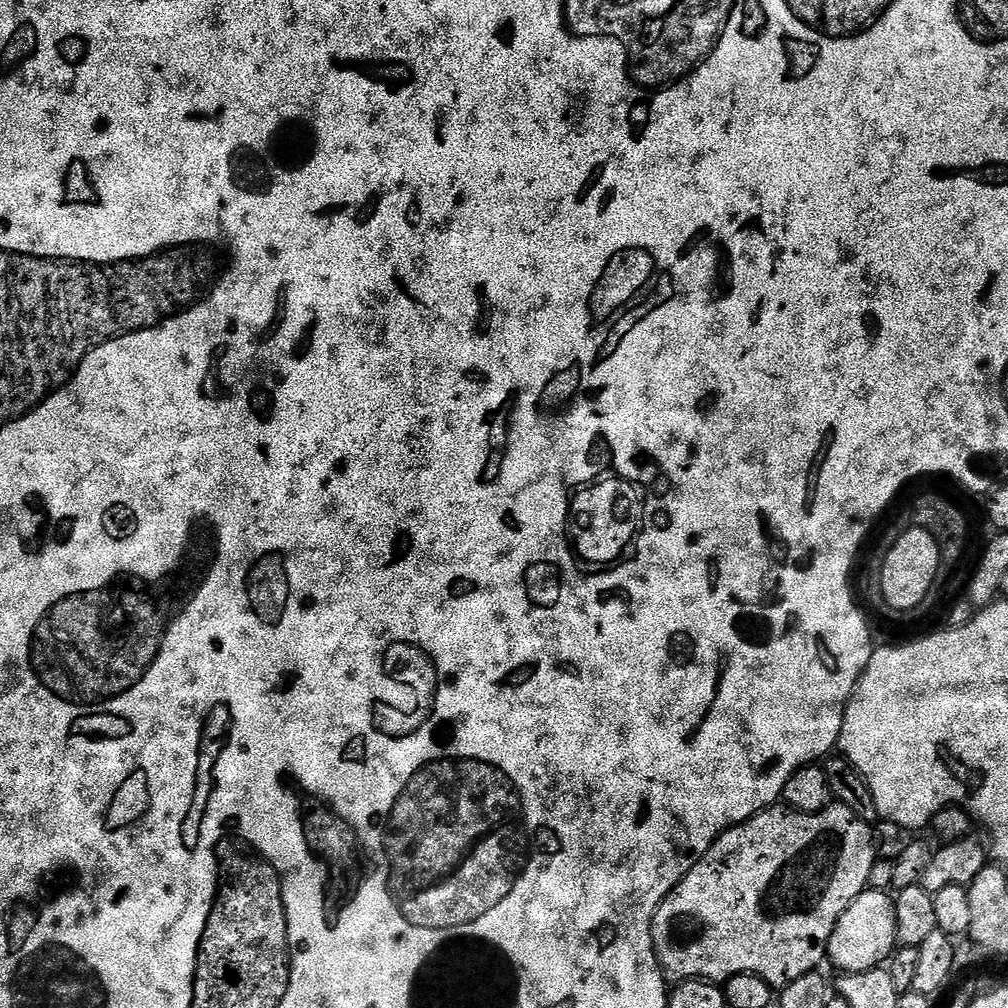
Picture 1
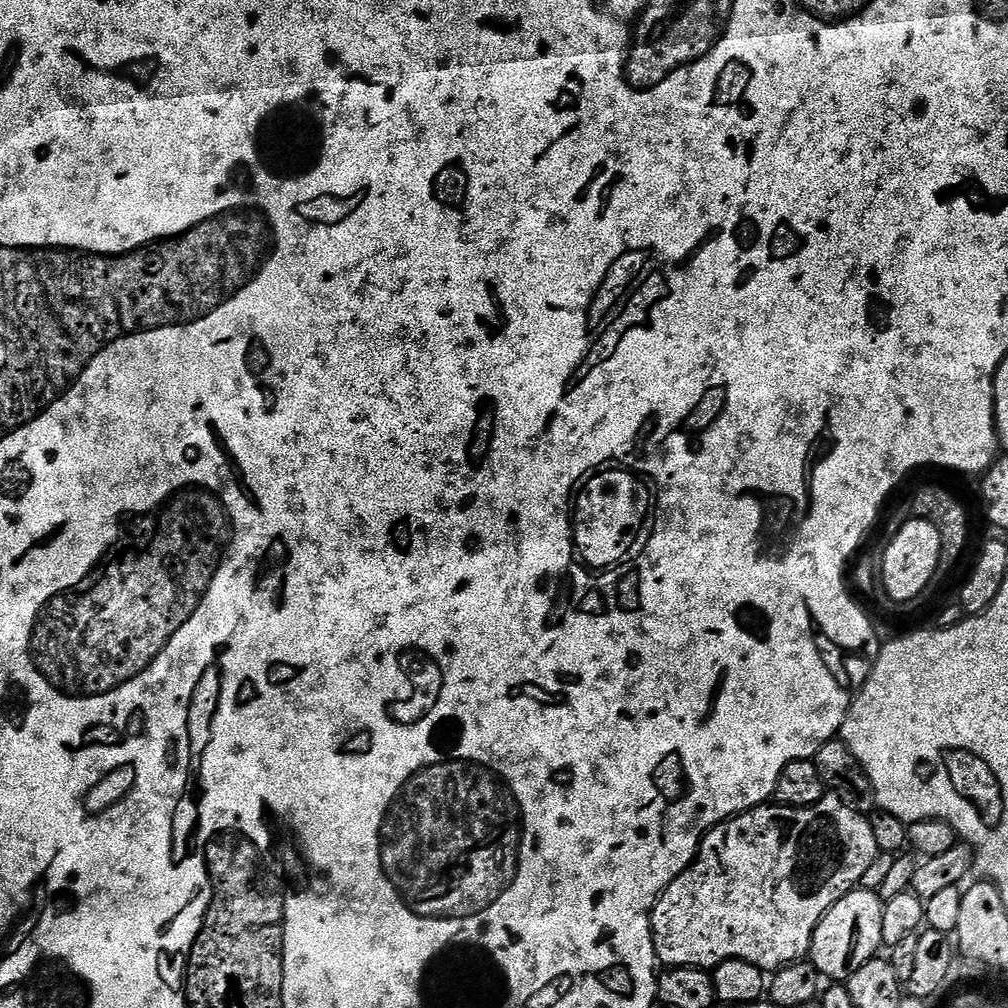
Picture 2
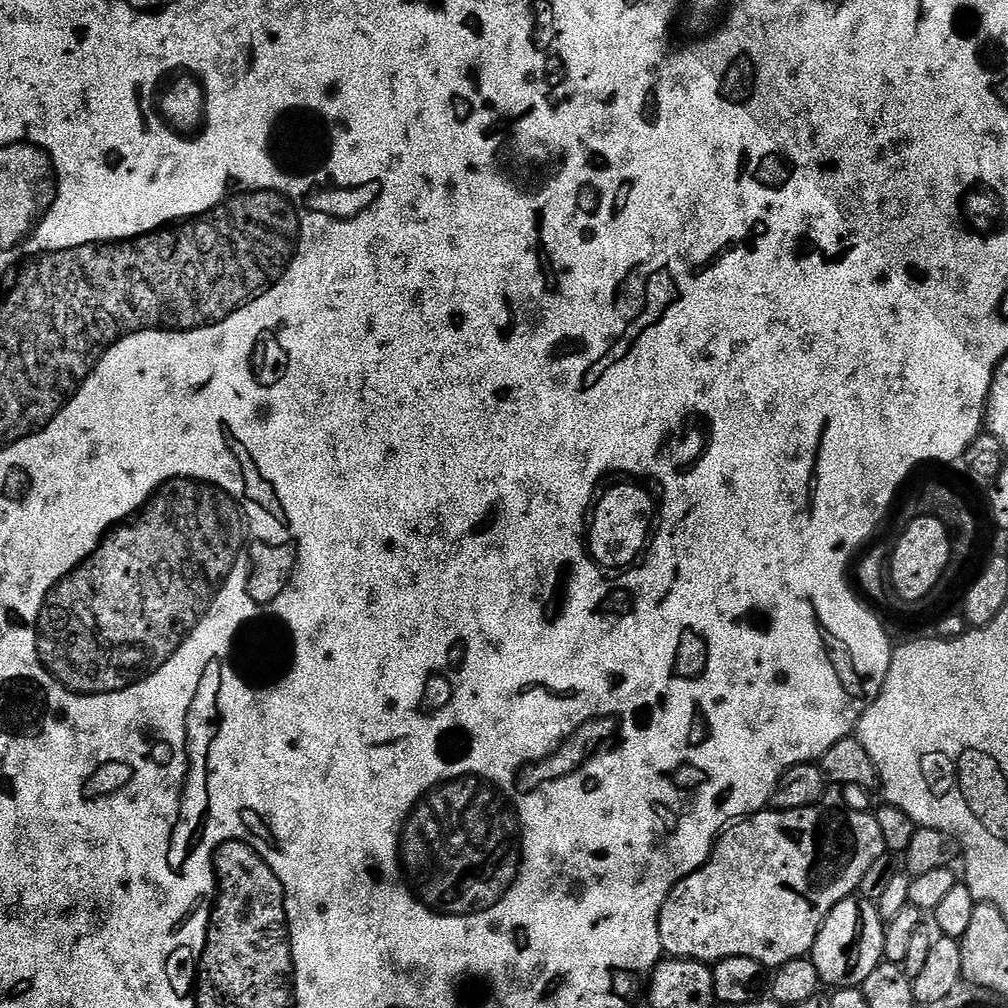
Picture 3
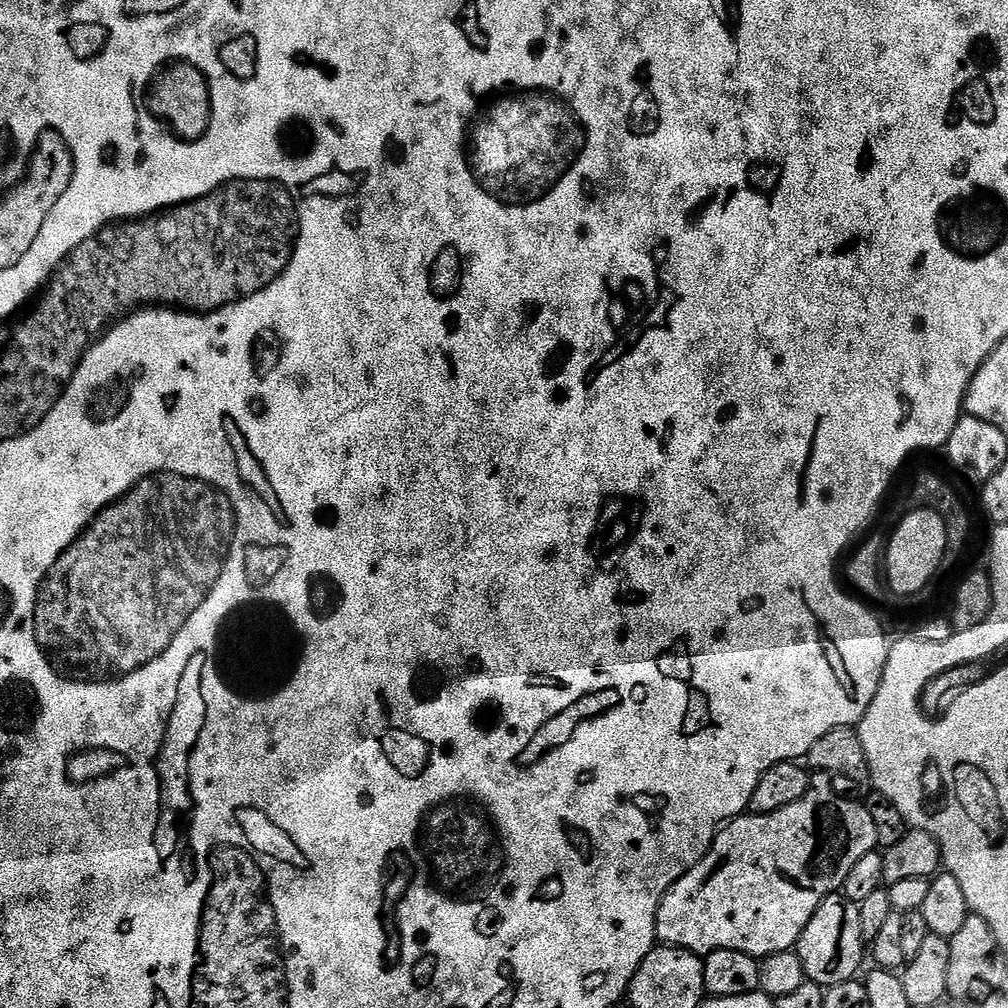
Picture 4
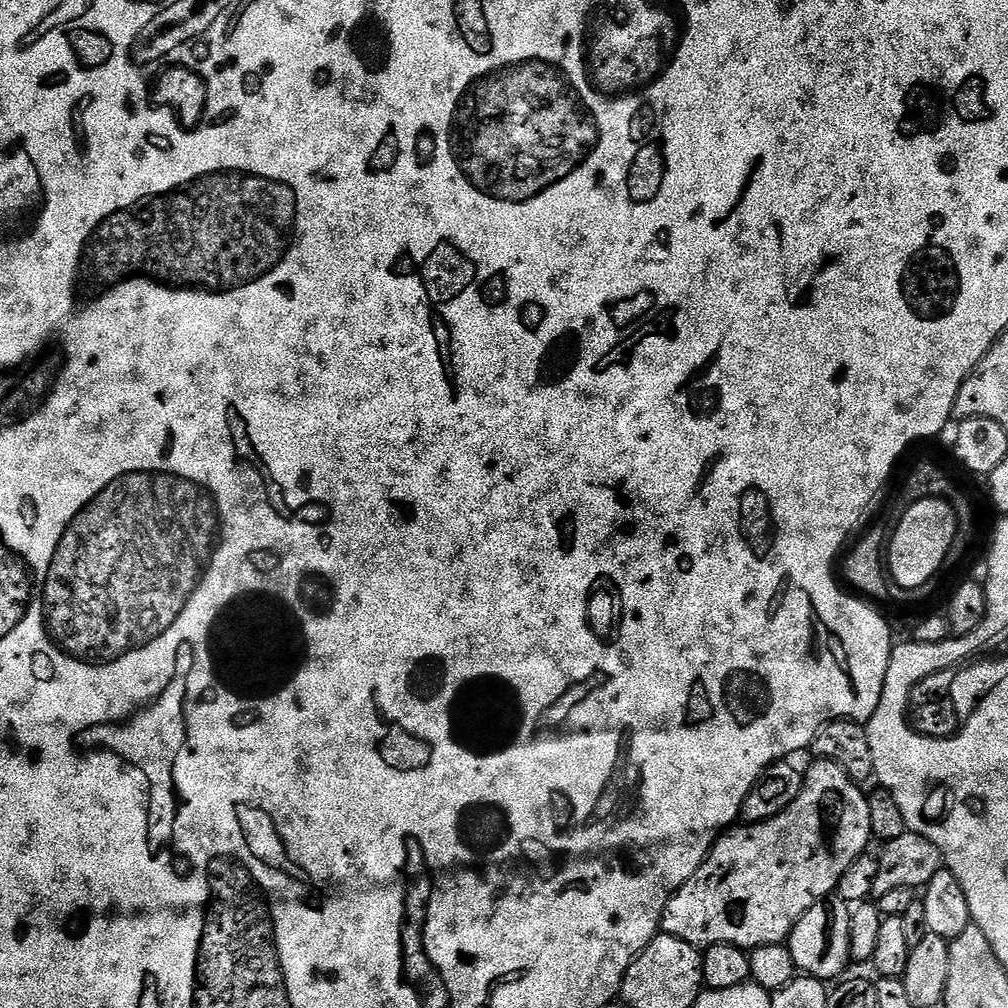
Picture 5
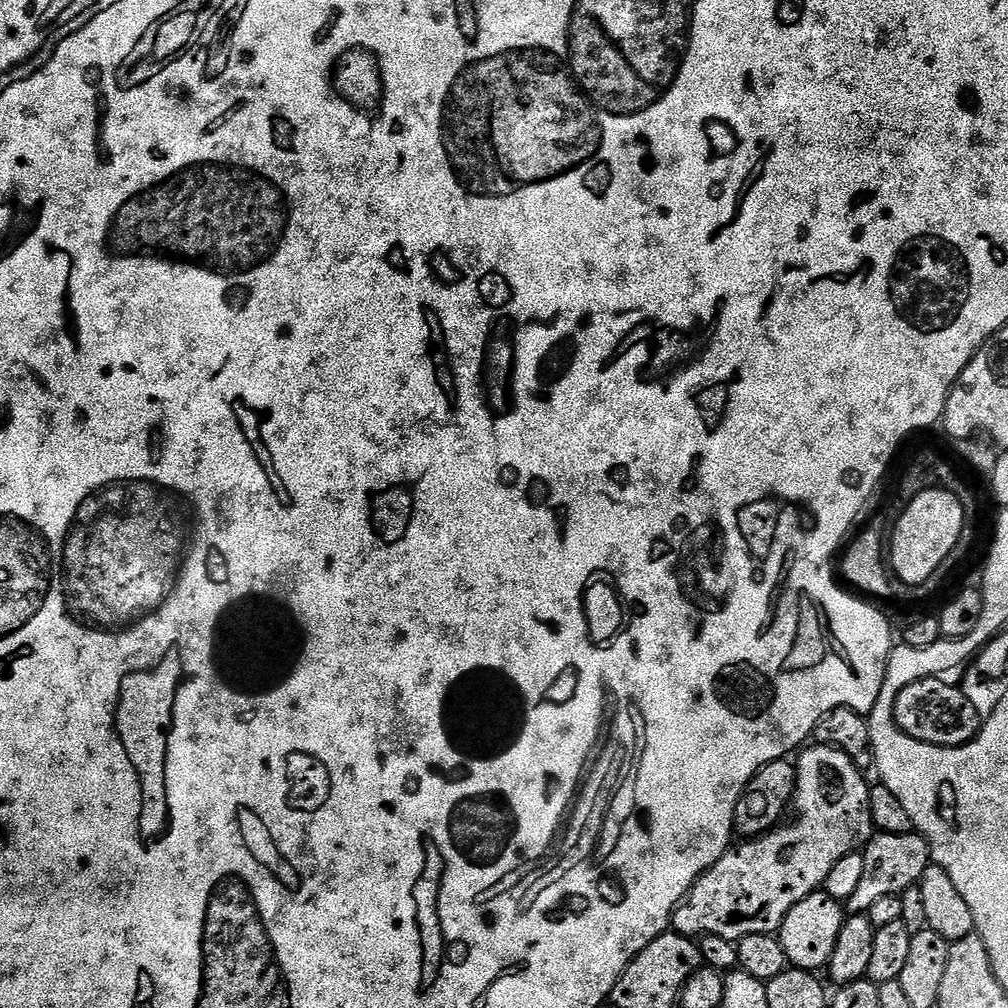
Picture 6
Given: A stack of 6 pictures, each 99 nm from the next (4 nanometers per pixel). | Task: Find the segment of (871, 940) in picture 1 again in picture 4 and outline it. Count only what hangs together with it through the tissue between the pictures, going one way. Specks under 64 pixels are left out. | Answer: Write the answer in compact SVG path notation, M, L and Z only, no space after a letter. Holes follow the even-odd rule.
M842 894L826 897L818 910L814 910L814 918L806 922L806 930L802 930L794 949L804 967L804 975L811 983L827 990L835 984L857 979L856 971L866 960L866 941L859 912L860 905L850 902L850 898Z

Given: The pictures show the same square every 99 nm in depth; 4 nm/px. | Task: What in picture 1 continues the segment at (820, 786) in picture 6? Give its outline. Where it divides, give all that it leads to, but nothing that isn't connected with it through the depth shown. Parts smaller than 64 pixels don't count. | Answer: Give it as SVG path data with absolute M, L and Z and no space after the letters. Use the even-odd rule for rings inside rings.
M833 802L828 805L828 807L823 808L820 812L797 812L794 808L789 808L787 806L773 806L771 808L766 808L762 812L757 812L751 820L745 820L744 823L735 825L720 833L720 837L712 843L710 850L703 856L701 860L697 862L696 865L690 870L690 874L686 874L676 883L676 889L671 892L667 898L658 906L658 910L654 914L652 919L652 941L654 942L654 950L656 951L656 957L660 963L660 967L664 969L665 973L669 977L676 976L677 981L682 980L715 980L717 982L723 982L730 979L732 976L737 976L738 974L754 974L755 976L760 976L767 982L767 984L772 985L773 989L779 990L785 988L790 982L794 982L794 978L800 978L802 974L808 974L810 972L815 972L821 967L820 963L825 963L828 954L828 943L830 942L830 934L834 930L834 926L838 922L838 918L843 914L844 911L850 906L850 902L854 902L854 898L858 898L865 892L868 888L868 879L870 878L870 870L874 870L878 859L878 853L876 853L876 848L878 849L878 837L874 831L873 825L862 819L858 814L854 814L854 810L847 808L845 804L839 802Z

